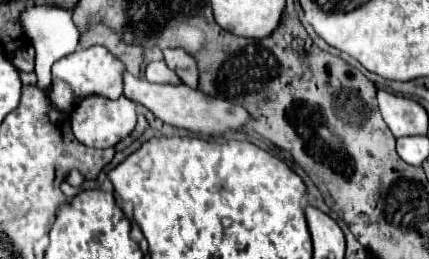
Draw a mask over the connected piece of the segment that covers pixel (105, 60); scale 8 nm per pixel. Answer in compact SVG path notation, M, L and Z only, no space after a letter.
M103 46L79 48L71 56L65 56L63 60L57 60L53 64L53 76L71 84L76 101L83 99L87 94L101 94L111 100L118 99L123 94L124 72L125 64Z

